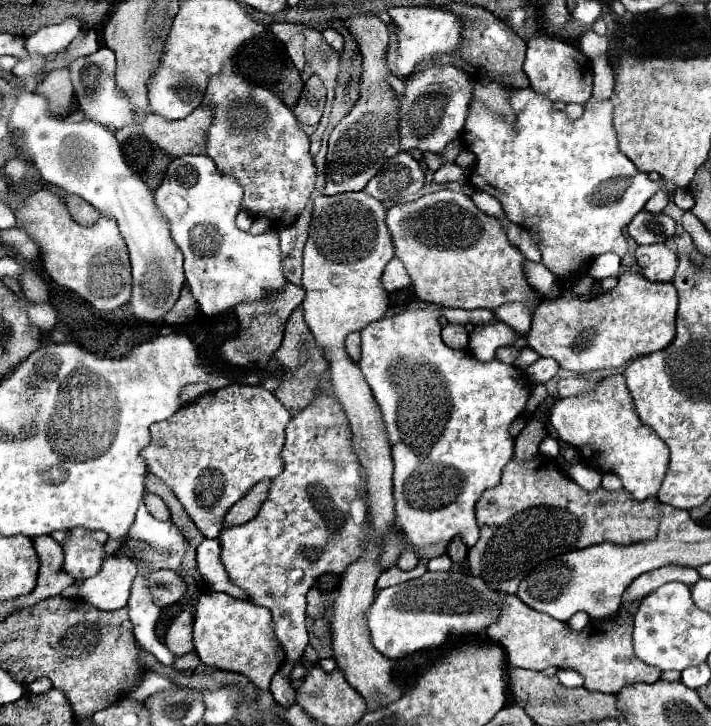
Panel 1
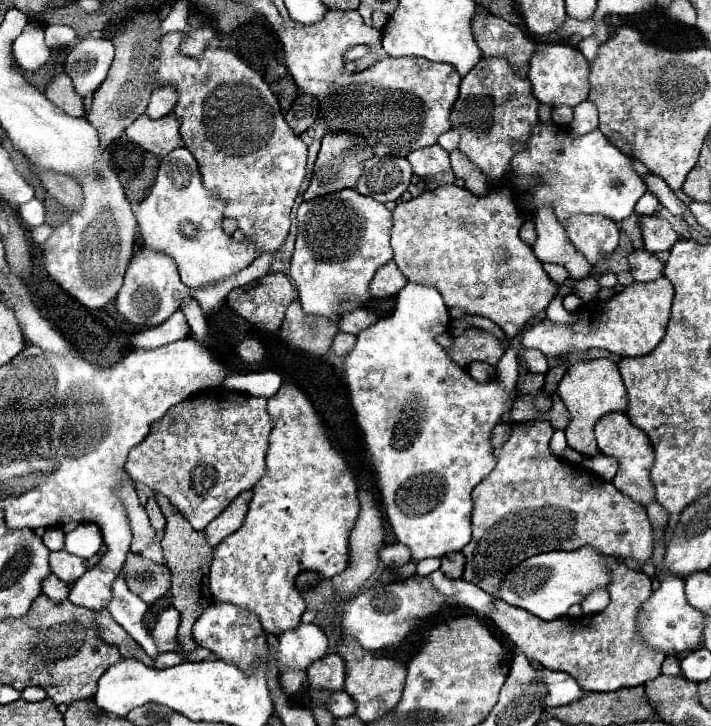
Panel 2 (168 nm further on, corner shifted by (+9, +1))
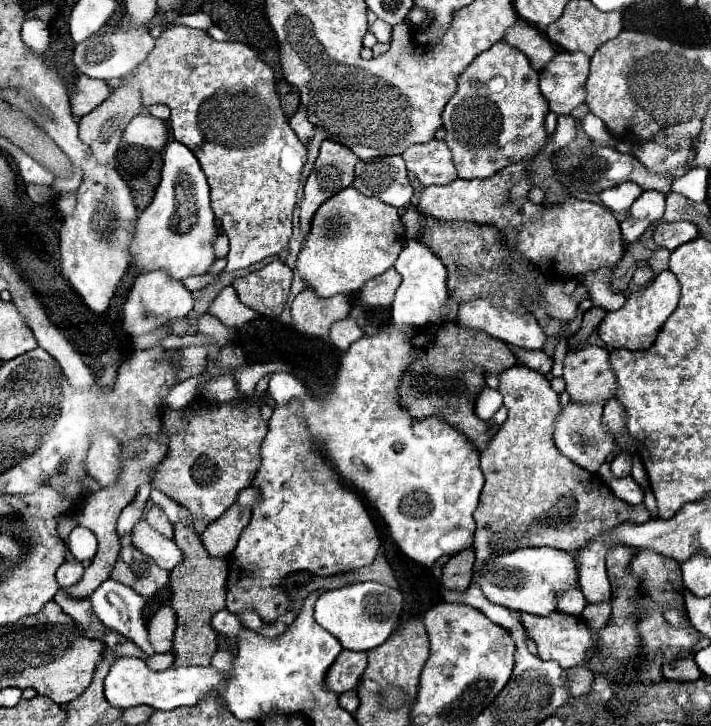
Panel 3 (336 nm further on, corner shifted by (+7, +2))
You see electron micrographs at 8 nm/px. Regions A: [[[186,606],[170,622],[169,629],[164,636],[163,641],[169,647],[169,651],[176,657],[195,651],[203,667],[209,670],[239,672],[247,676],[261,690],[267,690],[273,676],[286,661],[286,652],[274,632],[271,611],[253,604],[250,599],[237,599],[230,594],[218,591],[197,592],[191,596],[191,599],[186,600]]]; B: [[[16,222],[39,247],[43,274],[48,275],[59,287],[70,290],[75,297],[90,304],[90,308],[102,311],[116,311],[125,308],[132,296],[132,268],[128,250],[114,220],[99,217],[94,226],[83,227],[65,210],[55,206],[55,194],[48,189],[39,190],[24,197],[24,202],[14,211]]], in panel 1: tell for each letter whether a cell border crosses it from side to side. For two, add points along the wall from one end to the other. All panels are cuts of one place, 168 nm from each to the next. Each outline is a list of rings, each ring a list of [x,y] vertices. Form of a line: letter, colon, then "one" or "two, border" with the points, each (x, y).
A: two, border (186, 607), (193, 613), (191, 635), (194, 650)
B: one

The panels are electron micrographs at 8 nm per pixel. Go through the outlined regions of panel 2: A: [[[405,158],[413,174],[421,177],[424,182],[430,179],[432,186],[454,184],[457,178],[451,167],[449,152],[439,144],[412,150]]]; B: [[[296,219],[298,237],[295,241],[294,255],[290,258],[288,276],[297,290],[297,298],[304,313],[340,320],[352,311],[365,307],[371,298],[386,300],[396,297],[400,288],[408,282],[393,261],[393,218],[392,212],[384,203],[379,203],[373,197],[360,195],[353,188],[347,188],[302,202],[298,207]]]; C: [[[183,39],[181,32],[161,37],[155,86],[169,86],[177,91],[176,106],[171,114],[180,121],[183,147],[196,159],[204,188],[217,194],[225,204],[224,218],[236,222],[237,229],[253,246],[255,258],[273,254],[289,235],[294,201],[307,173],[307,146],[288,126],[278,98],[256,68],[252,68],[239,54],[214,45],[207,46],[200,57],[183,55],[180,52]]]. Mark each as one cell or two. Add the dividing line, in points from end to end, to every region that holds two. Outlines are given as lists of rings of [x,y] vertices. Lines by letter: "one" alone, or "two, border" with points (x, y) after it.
A: one
B: two, border (392, 260), (385, 262), (373, 275), (368, 286), (371, 297)
C: one

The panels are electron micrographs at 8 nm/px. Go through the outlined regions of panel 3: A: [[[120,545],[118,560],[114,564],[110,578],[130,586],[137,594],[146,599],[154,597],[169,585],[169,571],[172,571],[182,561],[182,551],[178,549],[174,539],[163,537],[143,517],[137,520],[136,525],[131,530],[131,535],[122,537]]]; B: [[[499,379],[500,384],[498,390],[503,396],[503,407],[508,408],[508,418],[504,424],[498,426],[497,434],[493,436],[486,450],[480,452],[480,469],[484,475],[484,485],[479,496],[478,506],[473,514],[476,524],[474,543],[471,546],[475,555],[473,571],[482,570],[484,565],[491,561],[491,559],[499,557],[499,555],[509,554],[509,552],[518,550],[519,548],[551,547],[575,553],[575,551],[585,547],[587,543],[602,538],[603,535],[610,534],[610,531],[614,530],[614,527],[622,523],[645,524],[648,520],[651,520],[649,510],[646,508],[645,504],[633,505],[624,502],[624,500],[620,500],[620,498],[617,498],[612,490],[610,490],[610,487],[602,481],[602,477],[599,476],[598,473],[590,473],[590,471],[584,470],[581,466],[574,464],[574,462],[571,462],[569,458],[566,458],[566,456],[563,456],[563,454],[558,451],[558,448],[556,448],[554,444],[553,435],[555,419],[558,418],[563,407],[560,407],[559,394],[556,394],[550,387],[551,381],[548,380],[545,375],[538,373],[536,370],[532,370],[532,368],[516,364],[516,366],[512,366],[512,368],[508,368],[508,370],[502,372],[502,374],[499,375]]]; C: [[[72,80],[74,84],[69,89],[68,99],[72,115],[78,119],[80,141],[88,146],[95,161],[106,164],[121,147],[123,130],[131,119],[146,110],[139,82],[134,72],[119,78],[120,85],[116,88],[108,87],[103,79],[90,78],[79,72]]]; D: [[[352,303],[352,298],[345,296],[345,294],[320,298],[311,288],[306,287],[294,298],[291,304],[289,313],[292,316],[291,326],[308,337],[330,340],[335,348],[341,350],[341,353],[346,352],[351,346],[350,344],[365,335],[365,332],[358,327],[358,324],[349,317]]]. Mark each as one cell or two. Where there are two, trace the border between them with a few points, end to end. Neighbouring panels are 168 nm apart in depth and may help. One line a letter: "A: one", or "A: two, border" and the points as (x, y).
A: two, border (131, 535), (131, 541), (138, 549), (149, 555), (158, 565), (168, 571)
B: one
C: two, border (111, 88), (108, 96), (103, 101), (78, 120)
D: two, border (348, 317), (346, 316), (336, 321), (330, 327), (329, 339)

